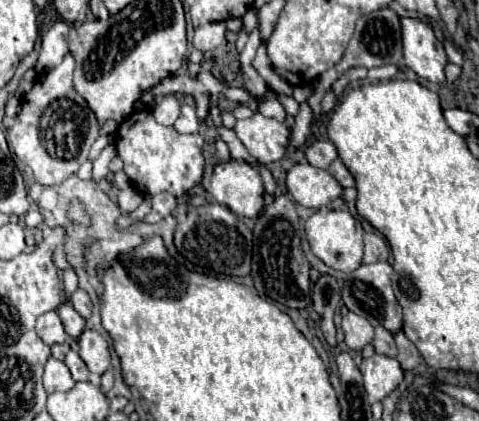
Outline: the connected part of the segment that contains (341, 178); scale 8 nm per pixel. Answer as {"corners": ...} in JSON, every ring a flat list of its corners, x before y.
{"corners":[[336,158,336,160,332,162,332,166,328,168,328,172,340,182,342,188,350,188,350,186,354,186,354,178,352,178,352,174,348,172,348,168,344,166,344,162,342,162,340,158]]}

